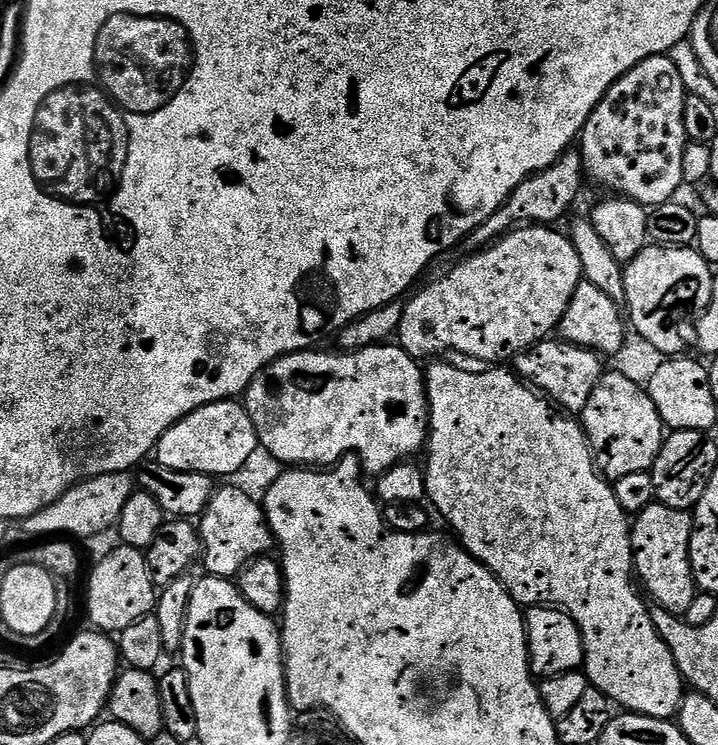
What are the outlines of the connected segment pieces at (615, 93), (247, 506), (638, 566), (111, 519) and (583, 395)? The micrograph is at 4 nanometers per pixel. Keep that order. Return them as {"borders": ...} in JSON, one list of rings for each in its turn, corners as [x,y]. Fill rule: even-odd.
{"borders":[[[[671,55],[651,56],[634,66],[602,98],[578,137],[584,174],[600,188],[613,188],[617,197],[655,210],[685,187],[682,154],[689,138],[684,121],[684,83]]],[[[217,487],[213,491],[208,509],[199,517],[198,531],[202,545],[202,565],[205,568],[203,571],[210,576],[221,576],[223,580],[239,577],[252,560],[269,555],[274,548],[272,528],[268,525],[263,503],[240,488]]],[[[653,502],[635,517],[632,524],[632,562],[643,591],[653,601],[656,599],[659,607],[681,618],[686,610],[690,610],[698,594],[690,562],[693,519],[691,511],[674,510],[665,504]]],[[[129,471],[94,476],[76,484],[58,502],[52,503],[46,510],[28,517],[21,523],[21,526],[26,534],[32,538],[57,534],[78,536],[78,538],[97,535],[119,523],[122,508],[126,506],[126,502],[135,491],[136,480]]],[[[563,338],[539,340],[525,352],[514,357],[514,371],[525,384],[543,394],[553,404],[569,414],[583,413],[586,402],[590,402],[590,394],[594,394],[594,386],[598,386],[600,377],[606,371],[605,361],[600,353],[591,348],[583,348],[577,344],[569,344]]]]}

